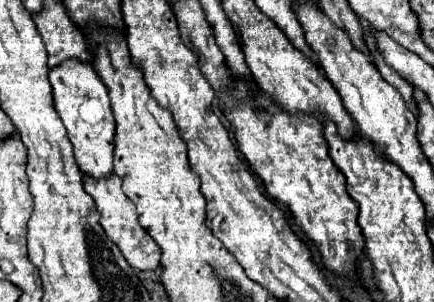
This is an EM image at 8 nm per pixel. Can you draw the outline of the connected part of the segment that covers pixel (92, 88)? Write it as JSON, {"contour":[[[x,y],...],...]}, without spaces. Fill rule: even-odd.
{"contour":[[[63,60],[63,64],[49,70],[49,82],[53,88],[55,110],[67,128],[79,168],[89,176],[105,178],[113,172],[115,118],[111,112],[109,92],[93,70],[95,68],[91,64],[83,64],[81,60]]]}

